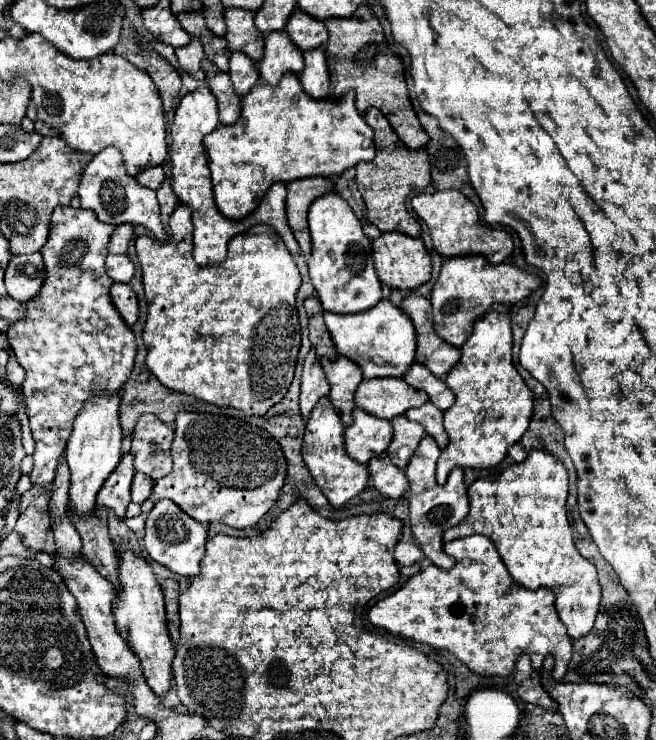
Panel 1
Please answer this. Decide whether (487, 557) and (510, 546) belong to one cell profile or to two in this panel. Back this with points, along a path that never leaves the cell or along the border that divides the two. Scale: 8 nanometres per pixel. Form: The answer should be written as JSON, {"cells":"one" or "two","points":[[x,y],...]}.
{"cells":"two","points":[[444,544],[476,534],[485,535],[495,544],[497,553],[501,556],[507,571],[509,571],[511,577],[519,585],[530,590],[546,588]]}

